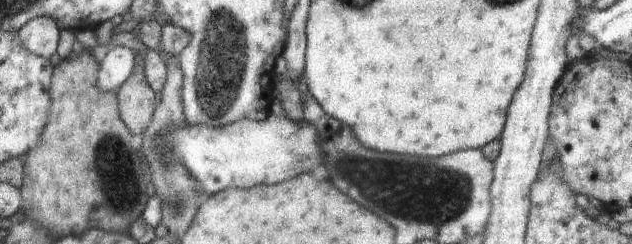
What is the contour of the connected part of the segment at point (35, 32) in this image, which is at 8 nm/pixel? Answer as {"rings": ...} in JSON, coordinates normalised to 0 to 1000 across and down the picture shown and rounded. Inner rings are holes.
{"rings":[[[78,70],[52,78],[28,131],[28,143],[40,201],[54,225],[78,242],[90,209],[93,119],[87,82]]]}

